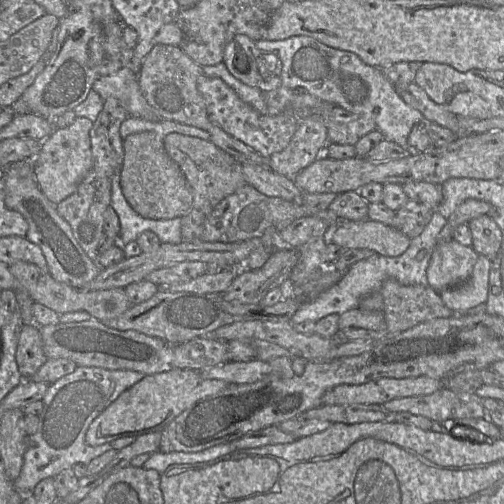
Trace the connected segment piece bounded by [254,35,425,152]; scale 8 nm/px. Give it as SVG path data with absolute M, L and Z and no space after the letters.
M304 35L281 40L260 39L254 43L259 50L275 53L281 61L282 82L276 91L288 91L288 96L294 98L300 98L300 91L306 91L352 113L370 115L384 139L412 152L408 145L409 133L415 124L425 121L424 117L405 103L380 68L365 64L353 52L332 48Z

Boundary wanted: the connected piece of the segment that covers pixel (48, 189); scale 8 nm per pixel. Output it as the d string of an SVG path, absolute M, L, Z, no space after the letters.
M76 117L69 126L54 129L41 143L41 149L34 158L35 178L40 190L55 205L74 193L87 173L93 169L90 140L93 124L86 117Z

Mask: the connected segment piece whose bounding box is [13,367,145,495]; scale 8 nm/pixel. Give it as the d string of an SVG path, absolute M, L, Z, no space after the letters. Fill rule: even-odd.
M77 367L72 373L50 384L42 399L43 410L39 416L38 430L28 436L28 448L23 457L23 466L18 478L13 481L15 490L28 495L45 478L54 478L63 470L72 469L77 463L88 465L94 458L111 449L119 451L132 444L135 437L125 437L99 446L90 446L85 442L85 435L95 418L120 394L144 377L145 374L134 370Z

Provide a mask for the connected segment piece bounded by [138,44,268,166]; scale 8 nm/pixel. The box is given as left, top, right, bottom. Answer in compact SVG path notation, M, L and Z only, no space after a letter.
M155 44L141 64L138 80L147 102L162 119L207 131L213 144L228 152L241 164L254 163L268 166L268 158L261 156L253 148L227 134L209 120L203 97L197 89L197 80L202 74L204 74L203 67L191 59L181 47Z

